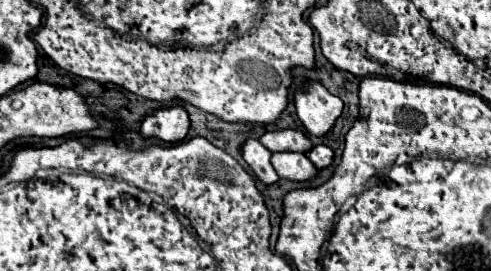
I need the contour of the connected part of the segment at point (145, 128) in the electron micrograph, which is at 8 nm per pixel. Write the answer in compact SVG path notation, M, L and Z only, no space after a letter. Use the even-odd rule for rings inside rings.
M182 105L174 107L160 107L152 115L142 121L142 135L144 137L158 137L168 143L182 141L188 133L190 119Z

